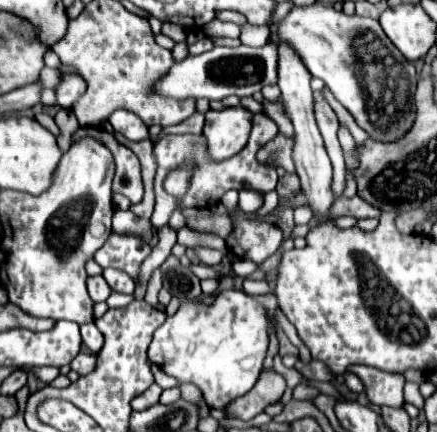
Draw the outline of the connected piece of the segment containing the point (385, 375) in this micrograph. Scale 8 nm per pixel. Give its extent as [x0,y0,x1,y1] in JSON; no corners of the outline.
[351,366,405,408]

